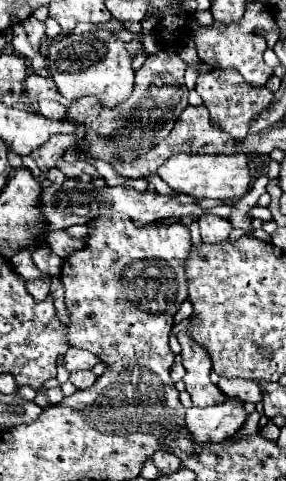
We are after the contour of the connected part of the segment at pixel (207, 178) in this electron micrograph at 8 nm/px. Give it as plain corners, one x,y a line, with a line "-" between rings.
244,153
238,155
174,155
160,169
158,175
176,191
192,197
210,197
220,201
238,201
244,193
250,191
252,169
250,157

